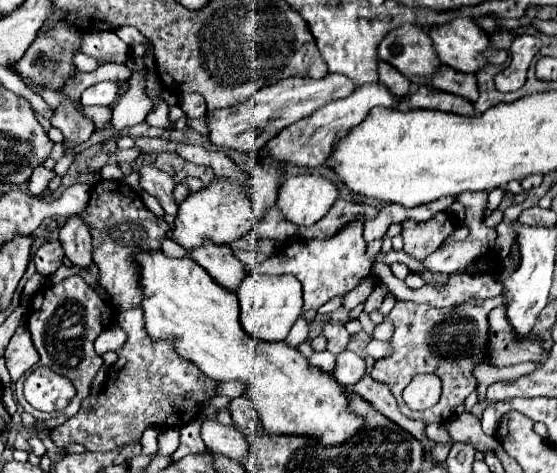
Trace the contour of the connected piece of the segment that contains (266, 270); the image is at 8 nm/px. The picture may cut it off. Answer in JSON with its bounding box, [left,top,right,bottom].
[256,220,372,310]

